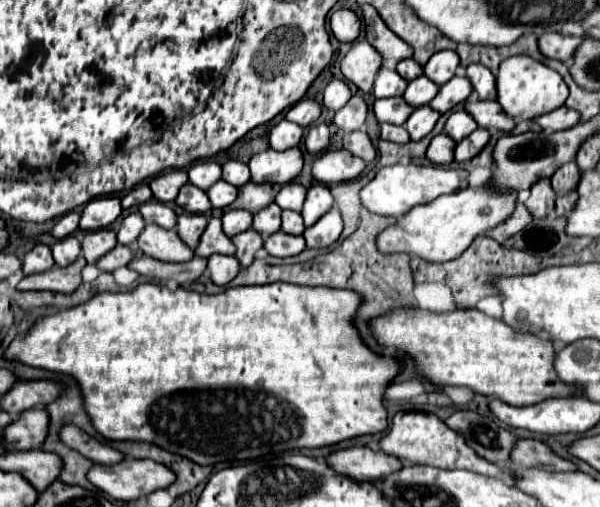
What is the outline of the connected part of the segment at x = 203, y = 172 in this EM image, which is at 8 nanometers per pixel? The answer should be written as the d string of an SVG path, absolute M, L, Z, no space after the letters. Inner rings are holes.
M204 160L204 162L194 162L188 168L188 176L194 186L208 190L214 182L218 182L222 178L222 170L220 170L220 164L212 162L212 160Z

